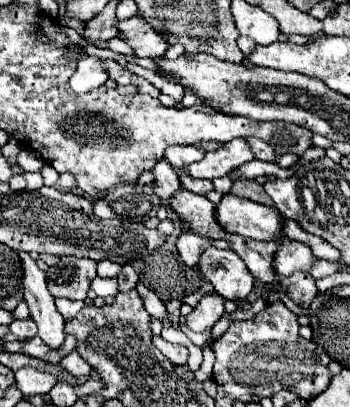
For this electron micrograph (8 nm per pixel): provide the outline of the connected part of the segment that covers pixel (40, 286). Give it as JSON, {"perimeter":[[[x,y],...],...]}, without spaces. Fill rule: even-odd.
{"perimeter":[[[17,251],[21,267],[23,267],[23,299],[29,305],[31,319],[39,327],[39,337],[51,349],[59,349],[65,343],[63,317],[55,309],[55,299],[47,291],[45,273],[37,267],[29,253]]]}

